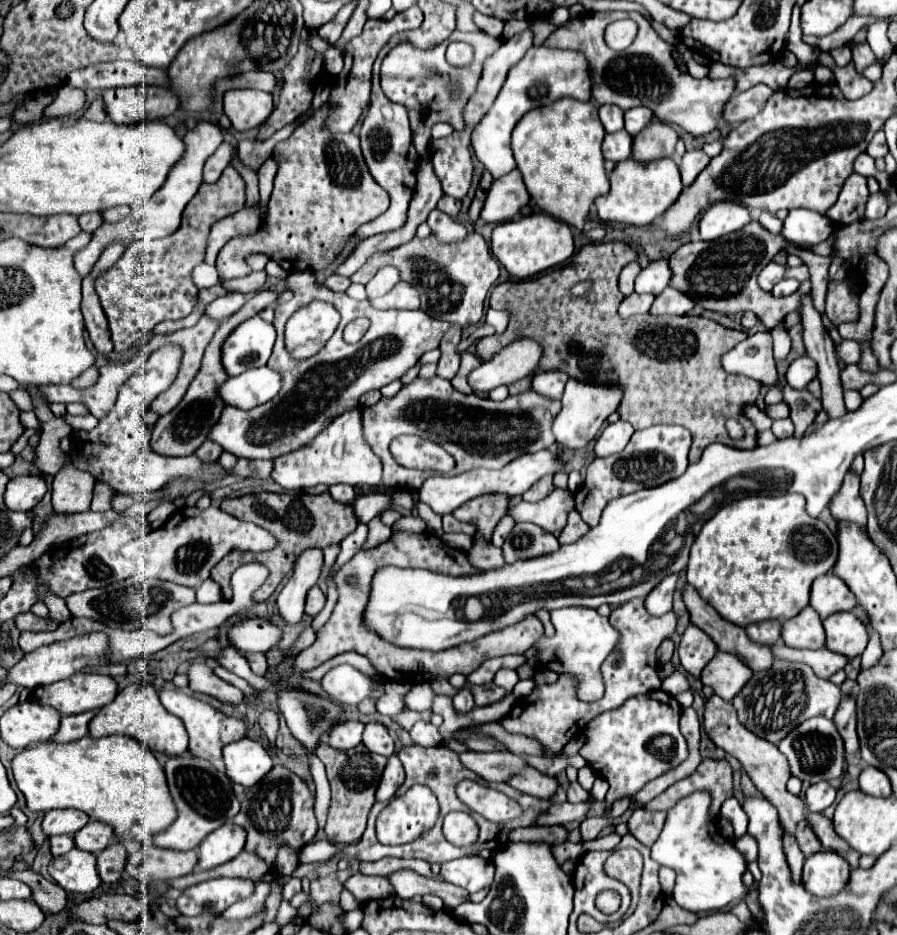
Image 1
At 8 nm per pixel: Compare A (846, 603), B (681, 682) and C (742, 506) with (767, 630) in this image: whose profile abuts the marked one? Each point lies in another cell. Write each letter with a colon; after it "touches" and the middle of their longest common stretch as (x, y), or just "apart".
A: apart
B: apart
C: touches (763, 620)

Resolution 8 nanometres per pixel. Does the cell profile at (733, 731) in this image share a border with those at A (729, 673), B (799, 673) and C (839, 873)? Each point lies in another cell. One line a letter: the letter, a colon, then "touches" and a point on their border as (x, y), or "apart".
A: touches (722, 698)
B: touches (747, 728)
C: touches (814, 852)

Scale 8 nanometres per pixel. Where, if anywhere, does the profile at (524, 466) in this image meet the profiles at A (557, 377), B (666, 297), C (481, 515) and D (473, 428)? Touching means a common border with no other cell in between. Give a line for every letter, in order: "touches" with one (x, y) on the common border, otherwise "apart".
A: apart
B: apart
C: touches (478, 496)
D: touches (499, 468)

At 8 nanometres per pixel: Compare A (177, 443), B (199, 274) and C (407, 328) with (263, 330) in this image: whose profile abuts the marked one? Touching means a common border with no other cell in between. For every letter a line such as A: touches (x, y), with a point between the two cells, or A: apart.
A: touches (226, 338)
B: apart
C: touches (273, 344)

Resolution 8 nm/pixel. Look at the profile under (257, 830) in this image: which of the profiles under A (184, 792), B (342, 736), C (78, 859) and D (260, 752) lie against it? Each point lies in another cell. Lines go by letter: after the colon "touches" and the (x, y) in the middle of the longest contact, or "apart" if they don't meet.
A: touches (239, 808)
B: apart
C: apart
D: touches (263, 776)

